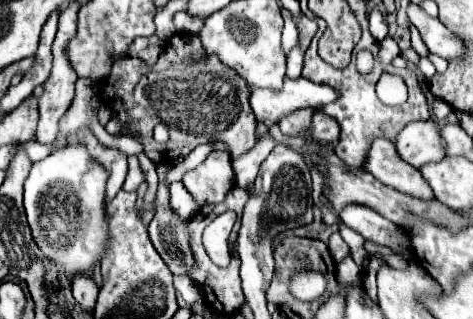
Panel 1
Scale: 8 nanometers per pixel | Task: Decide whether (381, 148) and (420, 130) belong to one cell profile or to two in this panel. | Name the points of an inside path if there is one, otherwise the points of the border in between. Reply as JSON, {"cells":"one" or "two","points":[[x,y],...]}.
{"cells":"two","points":[[394,142],[395,149],[397,150],[399,157],[401,157],[403,161],[409,163],[409,165],[418,168]]}

